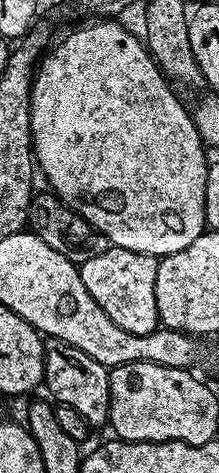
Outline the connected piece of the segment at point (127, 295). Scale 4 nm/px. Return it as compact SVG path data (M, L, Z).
M108 246L105 253L78 264L78 269L85 289L89 289L89 297L109 313L109 321L113 321L113 325L121 325L121 329L129 333L144 335L161 327L157 311L158 264L156 256Z

